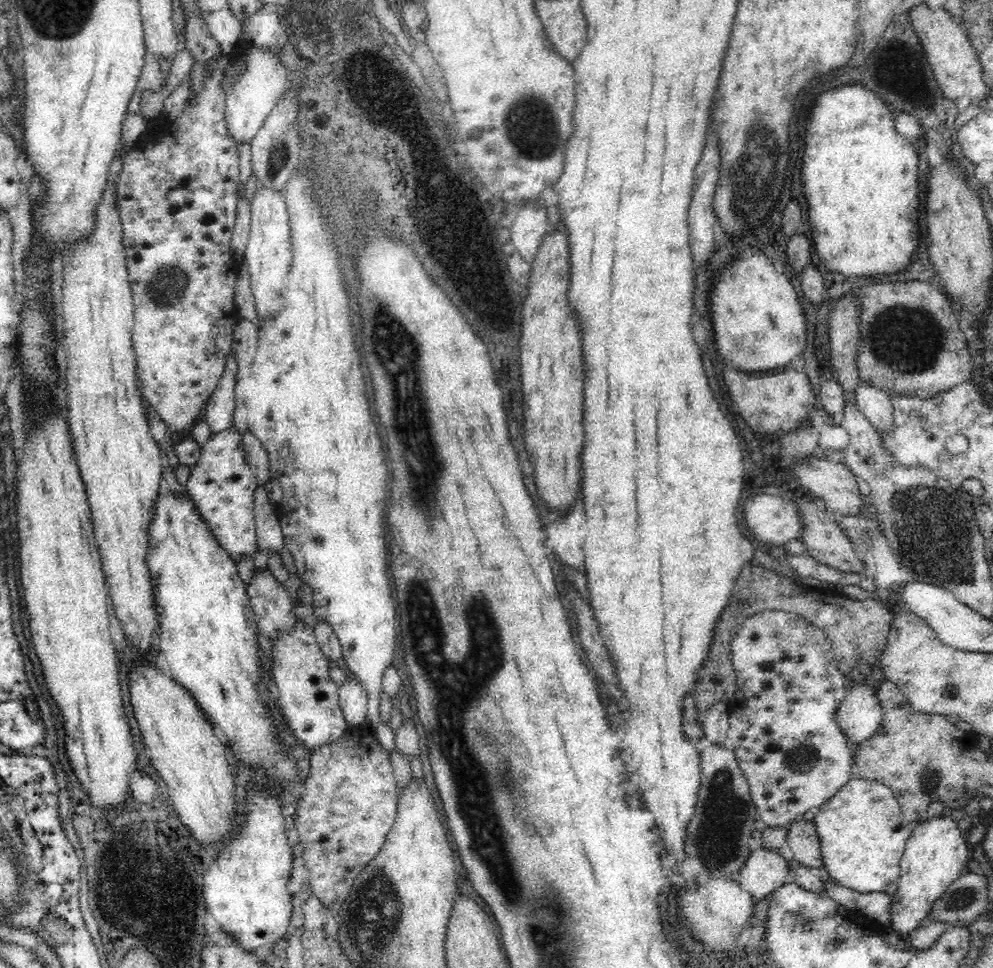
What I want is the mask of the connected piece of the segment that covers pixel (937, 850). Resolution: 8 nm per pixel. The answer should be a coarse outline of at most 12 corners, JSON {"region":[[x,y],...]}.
{"region":[[958,820],[920,821],[901,856],[890,928],[910,943],[966,872]]}

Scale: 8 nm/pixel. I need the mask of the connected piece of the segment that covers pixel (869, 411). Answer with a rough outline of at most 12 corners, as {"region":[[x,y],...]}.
{"region":[[860,380],[857,408],[880,434],[892,432],[888,395]]}

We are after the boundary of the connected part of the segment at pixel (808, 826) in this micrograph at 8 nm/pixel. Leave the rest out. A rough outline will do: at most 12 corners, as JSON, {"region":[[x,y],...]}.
{"region":[[798,818],[787,825],[790,856],[823,868],[815,824]]}

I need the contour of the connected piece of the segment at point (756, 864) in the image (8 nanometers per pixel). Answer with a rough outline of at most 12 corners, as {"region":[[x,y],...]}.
{"region":[[758,848],[740,870],[756,904],[788,882],[788,860]]}

